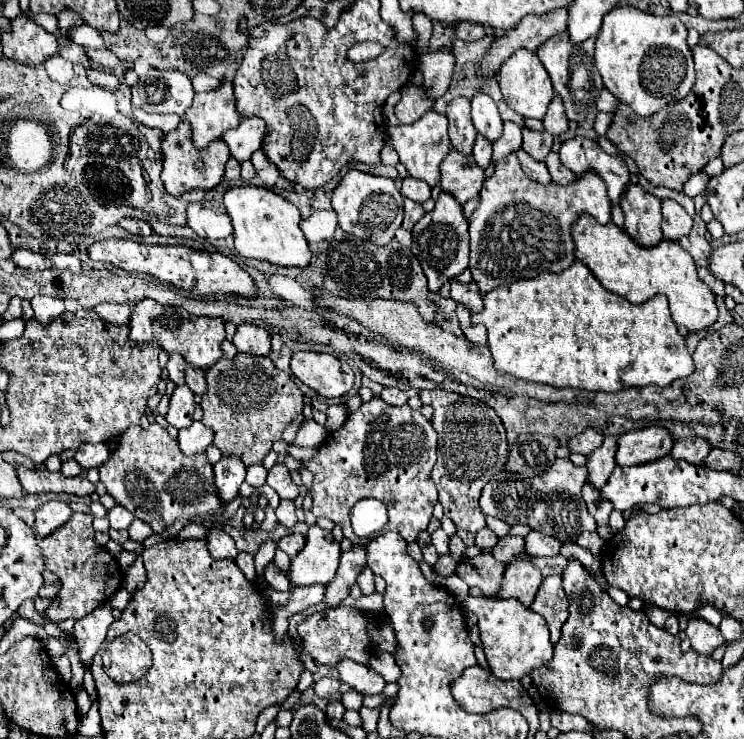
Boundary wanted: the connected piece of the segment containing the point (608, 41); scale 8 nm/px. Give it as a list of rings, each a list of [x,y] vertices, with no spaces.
[[[616,7],[612,9],[602,23],[602,29],[596,37],[596,67],[604,79],[604,87],[626,103],[640,117],[650,117],[660,111],[662,105],[686,97],[694,85],[694,63],[690,47],[686,45],[686,27],[676,15],[652,15],[636,7]]]

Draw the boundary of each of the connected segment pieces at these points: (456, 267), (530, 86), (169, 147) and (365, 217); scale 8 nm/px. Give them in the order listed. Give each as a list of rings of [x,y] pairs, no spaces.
[[[442,191],[436,199],[434,211],[426,213],[412,229],[412,253],[418,257],[424,275],[428,279],[428,289],[438,291],[444,283],[460,275],[468,267],[470,241],[468,241],[468,219],[462,213],[462,205],[452,197],[452,193]]]
[[[518,49],[510,59],[506,59],[500,67],[498,73],[498,83],[504,95],[504,101],[508,103],[508,107],[516,113],[520,113],[522,117],[534,117],[534,119],[542,119],[546,113],[546,107],[554,95],[552,89],[552,81],[544,69],[544,65],[540,65],[540,59],[534,55],[534,51],[528,49]]]
[[[180,121],[178,127],[164,135],[162,139],[162,155],[164,155],[164,169],[162,169],[162,181],[168,193],[182,195],[190,189],[212,189],[220,183],[224,175],[224,165],[230,157],[230,149],[222,139],[212,141],[208,147],[198,149],[192,143],[192,127],[188,121]]]
[[[350,169],[334,189],[332,209],[338,213],[338,225],[344,231],[376,245],[388,245],[402,223],[402,195],[394,179],[376,177],[358,169]]]

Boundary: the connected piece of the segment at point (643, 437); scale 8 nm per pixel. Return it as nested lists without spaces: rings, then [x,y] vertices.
[[[648,425],[644,429],[628,431],[618,437],[616,463],[620,467],[640,465],[644,461],[654,461],[672,451],[674,439],[666,427]]]

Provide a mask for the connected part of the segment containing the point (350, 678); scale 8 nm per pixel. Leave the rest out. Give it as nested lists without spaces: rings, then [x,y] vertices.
[[[340,661],[336,669],[340,679],[362,695],[380,695],[386,687],[386,681],[372,667],[362,667],[354,661]]]

